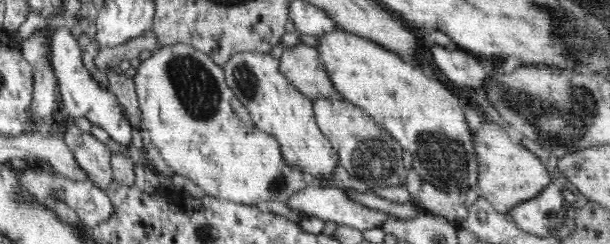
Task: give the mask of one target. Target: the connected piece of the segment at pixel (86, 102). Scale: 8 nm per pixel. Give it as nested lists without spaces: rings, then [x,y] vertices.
[[[66,27],[56,29],[56,31],[52,31],[49,39],[51,39],[49,44],[52,46],[50,47],[50,55],[48,55],[50,66],[52,66],[58,82],[60,101],[63,102],[63,107],[71,116],[71,120],[85,117],[89,122],[92,122],[92,126],[98,126],[106,131],[112,141],[132,147],[133,127],[129,119],[124,116],[122,104],[108,88],[103,89],[100,87],[98,81],[84,67],[82,62],[83,51],[80,50],[77,40],[72,36],[69,29]]]

